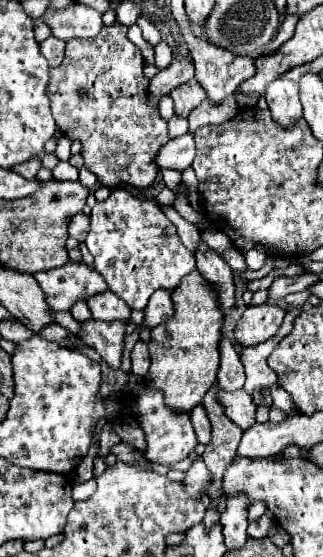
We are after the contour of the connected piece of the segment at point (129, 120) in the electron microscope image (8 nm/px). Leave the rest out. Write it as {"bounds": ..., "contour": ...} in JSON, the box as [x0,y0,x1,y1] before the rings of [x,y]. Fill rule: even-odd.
{"bounds":[46,23,170,189],"contour":[[[114,23],[112,27],[104,27],[104,31],[100,31],[100,35],[96,35],[96,39],[86,39],[86,41],[84,41],[84,39],[70,39],[70,41],[66,43],[66,55],[64,55],[62,65],[50,69],[50,81],[48,81],[46,93],[48,93],[50,101],[52,101],[52,115],[54,115],[56,123],[58,123],[58,127],[62,129],[62,133],[64,133],[70,141],[80,141],[80,143],[82,143],[84,167],[90,169],[90,171],[98,177],[100,183],[104,183],[106,187],[112,189],[112,187],[116,187],[120,181],[124,181],[124,183],[130,183],[130,185],[136,187],[136,189],[146,189],[146,187],[150,187],[150,185],[154,183],[156,173],[158,173],[158,167],[156,167],[156,163],[154,163],[156,151],[158,151],[164,143],[168,143],[170,137],[168,137],[168,125],[166,125],[166,121],[158,115],[158,109],[152,107],[152,105],[148,105],[148,99],[146,99],[146,97],[148,97],[148,93],[146,93],[146,89],[148,89],[148,79],[146,79],[144,73],[142,73],[142,69],[144,69],[144,59],[142,59],[140,49],[126,37],[126,31],[128,31],[128,29],[126,29],[124,25]]]}

